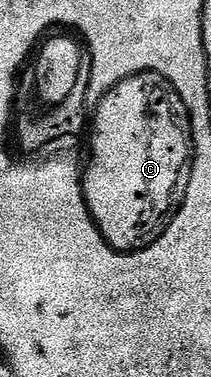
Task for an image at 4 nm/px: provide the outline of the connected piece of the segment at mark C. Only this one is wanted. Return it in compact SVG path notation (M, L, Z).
M144 71L128 75L121 83L108 88L102 94L97 110L92 112L91 119L93 140L89 143L89 164L83 167L85 203L101 235L114 251L142 251L165 232L174 214L175 200L191 162L189 114L179 93L162 75Z

